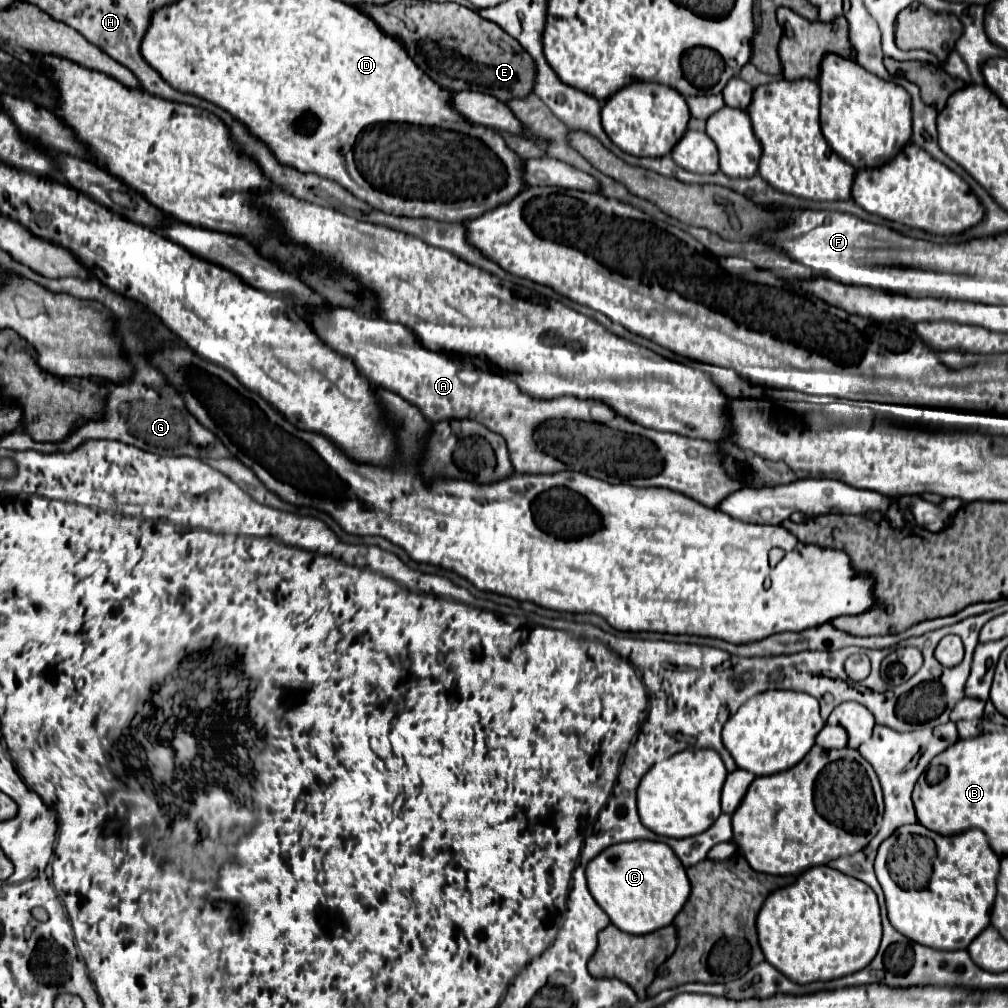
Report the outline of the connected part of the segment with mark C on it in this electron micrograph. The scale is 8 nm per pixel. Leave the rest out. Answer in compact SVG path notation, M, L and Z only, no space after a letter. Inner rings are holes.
M634 840L604 848L586 868L588 888L612 924L628 934L650 934L672 924L690 894L686 868L664 842Z

